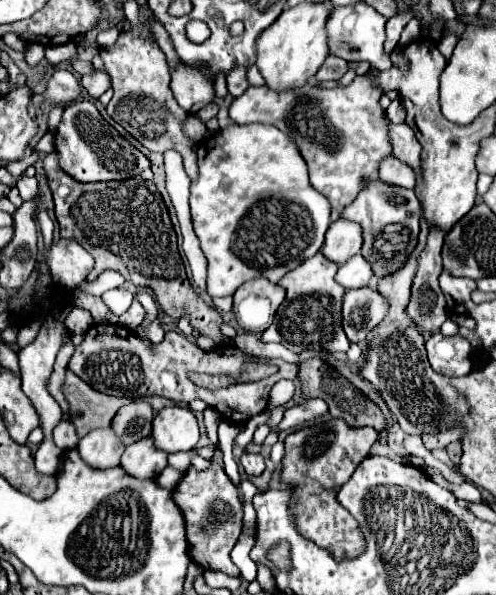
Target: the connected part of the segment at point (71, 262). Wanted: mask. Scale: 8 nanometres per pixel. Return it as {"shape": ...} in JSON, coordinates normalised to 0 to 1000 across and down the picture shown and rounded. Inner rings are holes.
{"shape":[[[117,403],[97,417],[93,444],[105,471],[129,487],[149,487],[190,447],[190,434],[149,403]]]}

